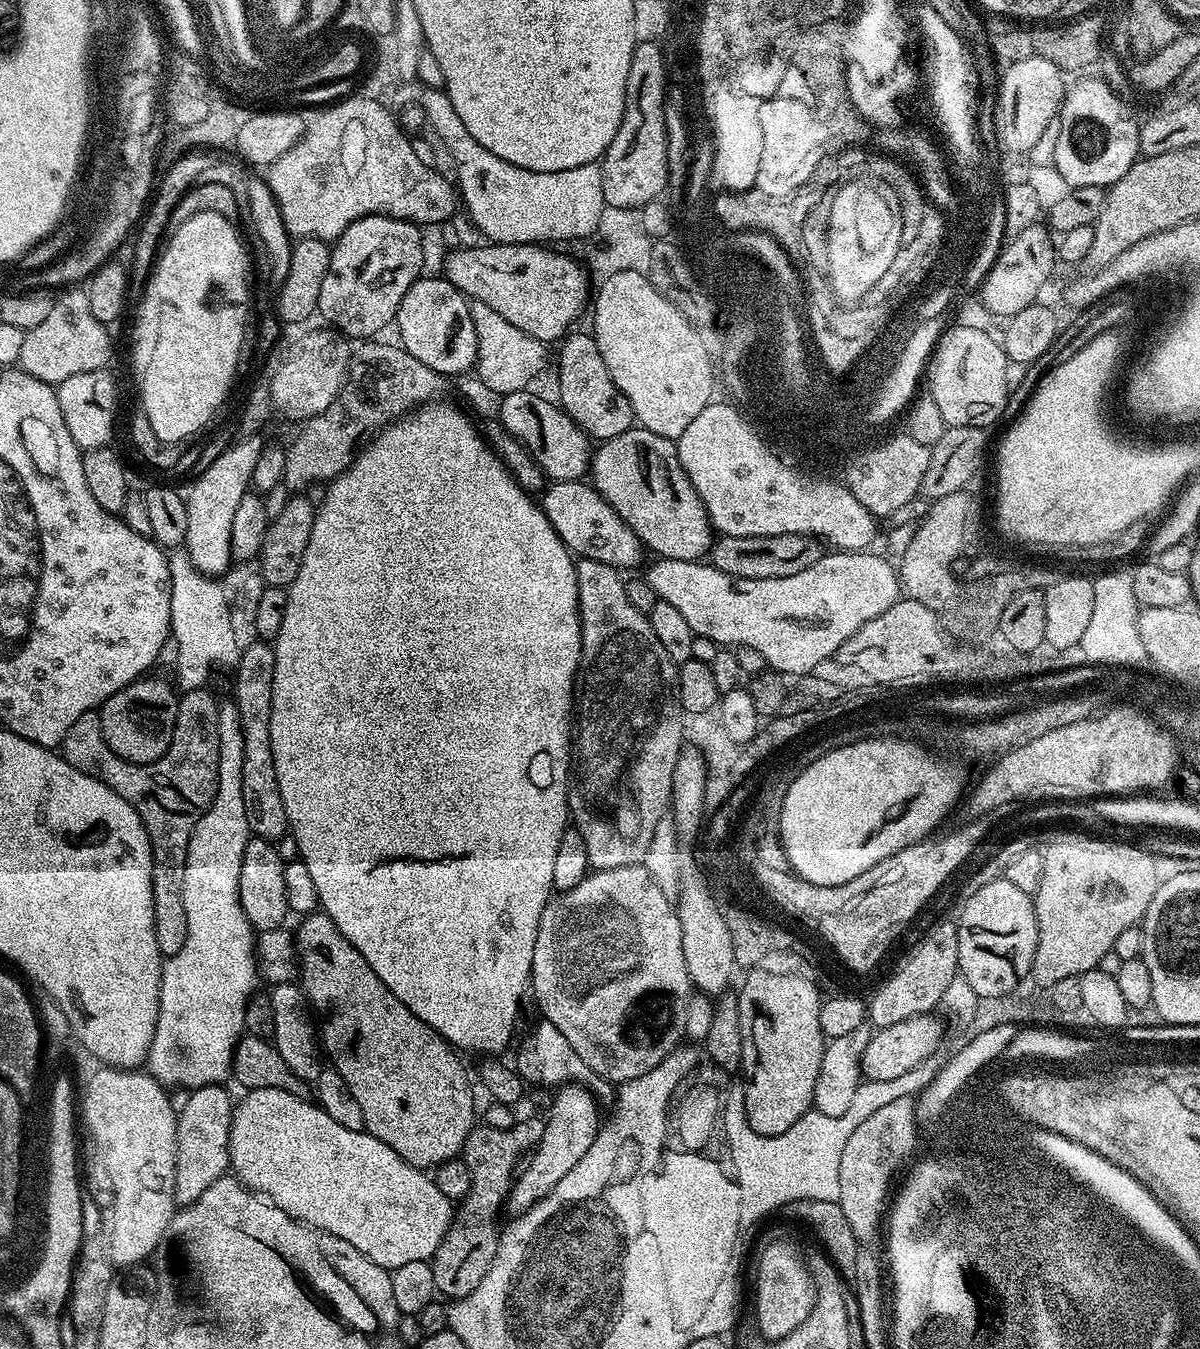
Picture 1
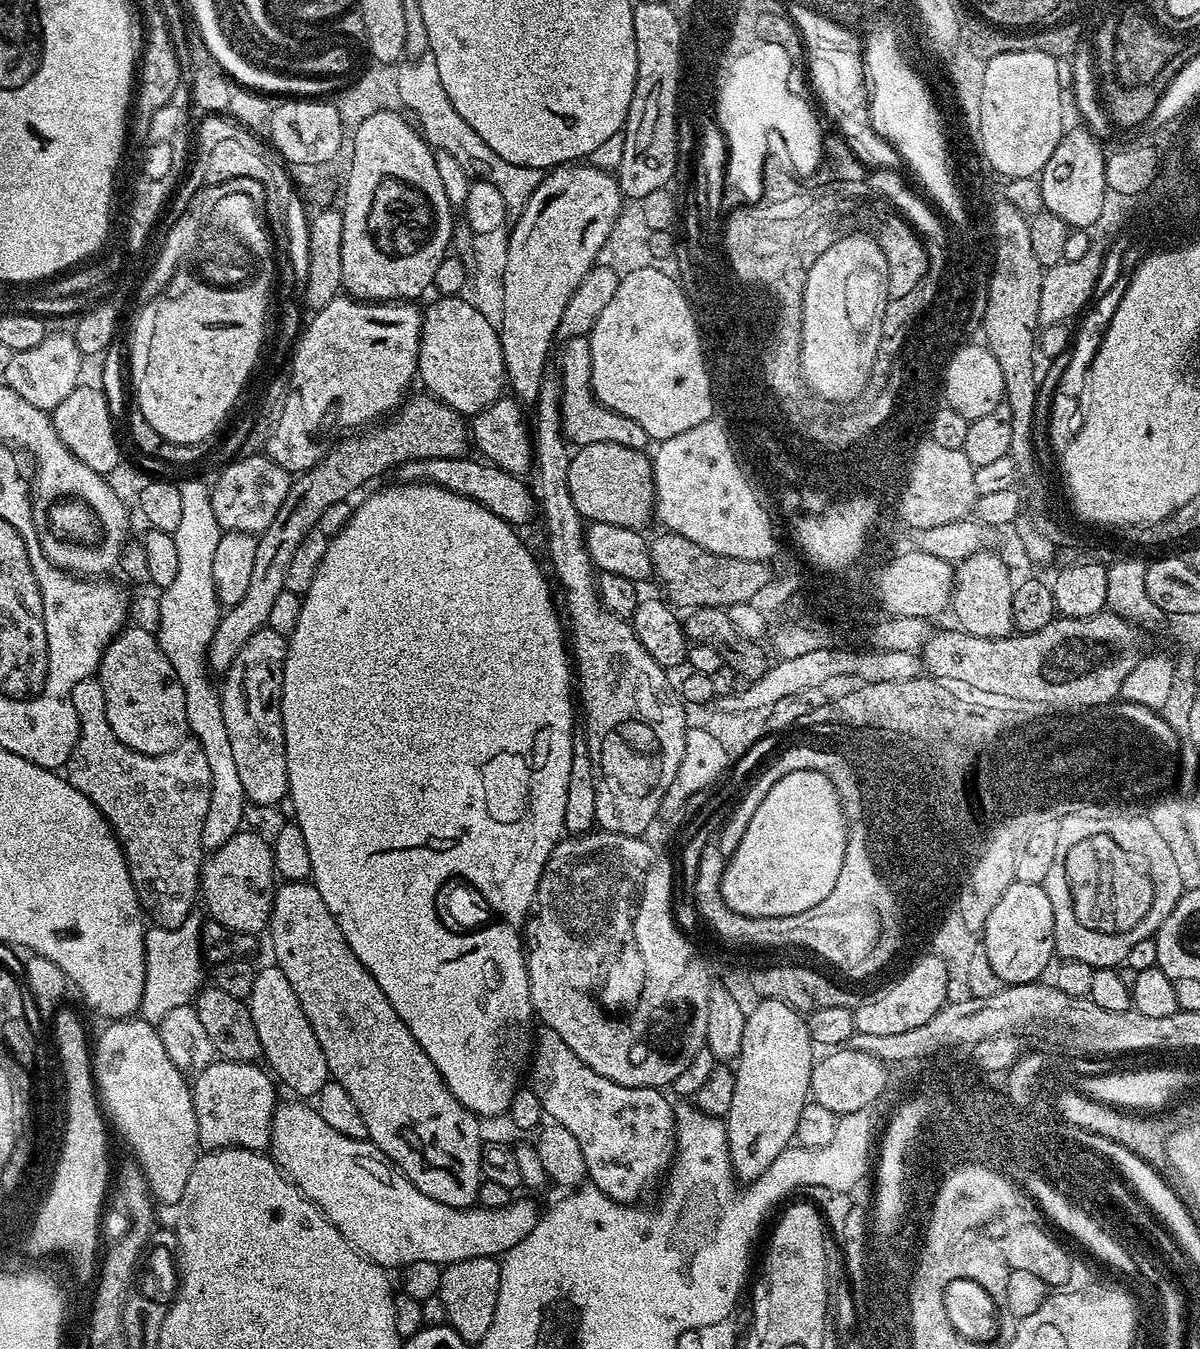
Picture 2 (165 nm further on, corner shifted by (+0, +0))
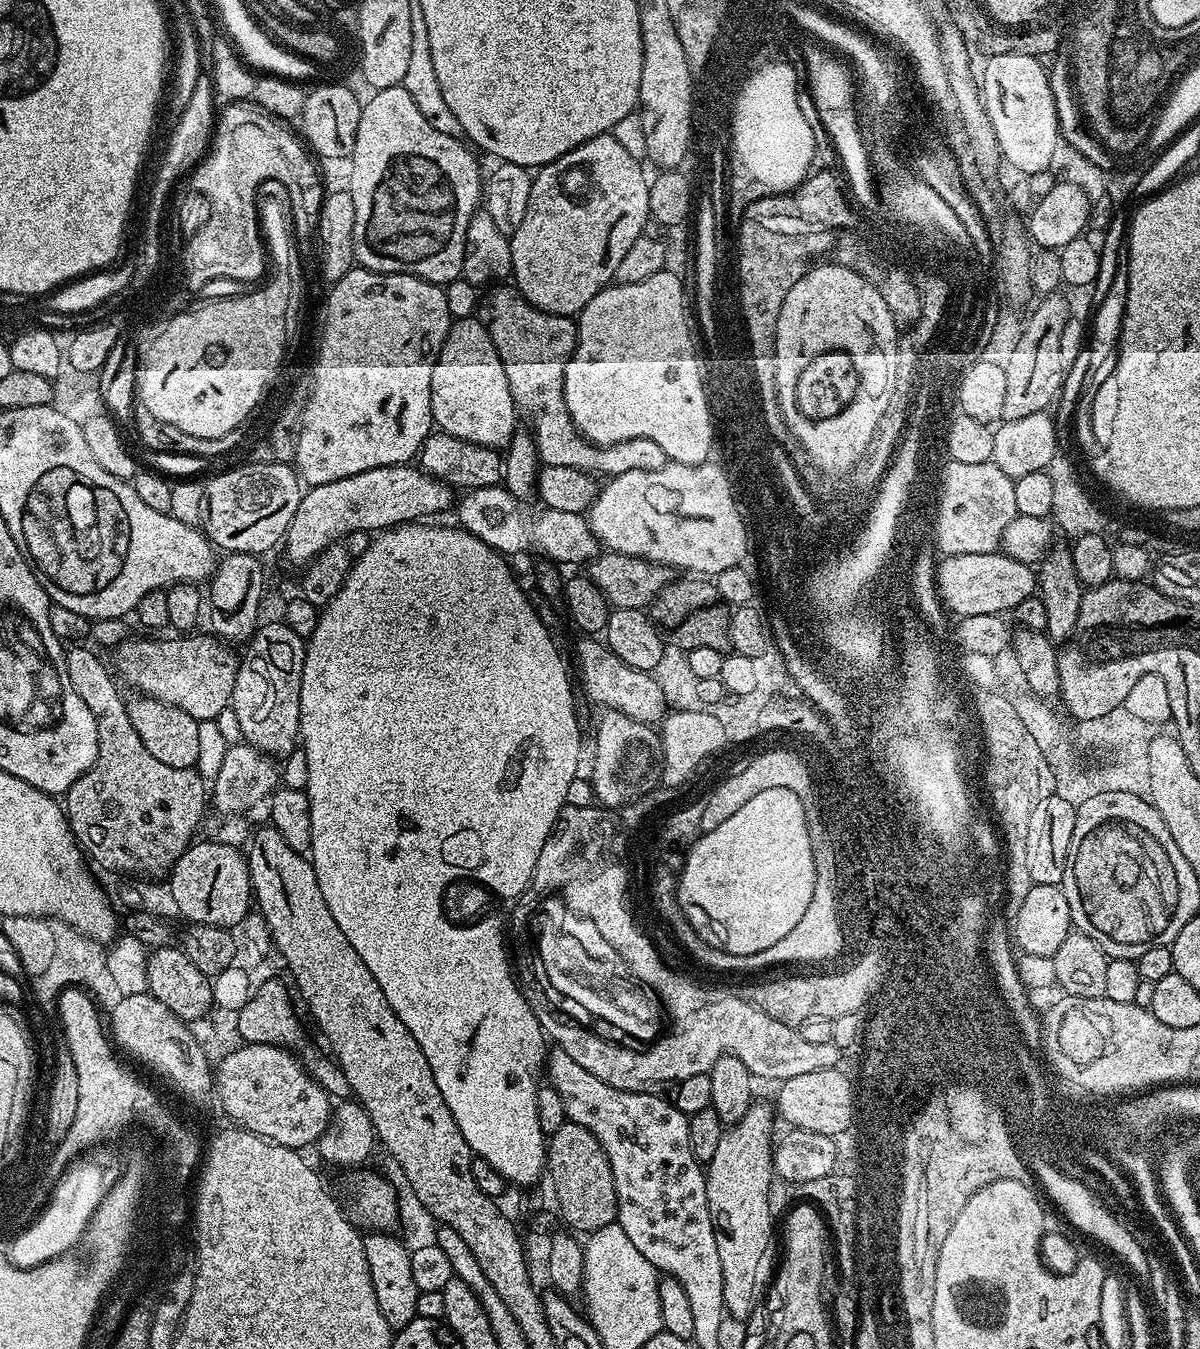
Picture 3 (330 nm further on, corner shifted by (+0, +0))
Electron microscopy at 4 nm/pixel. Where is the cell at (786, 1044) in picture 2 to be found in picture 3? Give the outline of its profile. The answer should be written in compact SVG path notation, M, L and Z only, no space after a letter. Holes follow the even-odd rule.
M754 1102L750 1106L750 1110L746 1110L746 1114L737 1124L731 1125L725 1131L722 1142L718 1142L718 1146L714 1149L714 1158L710 1158L710 1162L706 1166L706 1202L710 1210L710 1218L712 1219L712 1229L714 1230L714 1238L718 1242L718 1258L722 1262L722 1278L724 1279L724 1306L729 1317L732 1316L741 1322L747 1321L756 1299L756 1279L760 1276L760 1263L764 1260L764 1255L768 1252L768 1247L772 1244L772 1180L774 1181L774 1169L772 1166L772 1149L774 1147L774 1136L772 1140L772 1116L774 1120L774 1108L771 1103L760 1104Z

